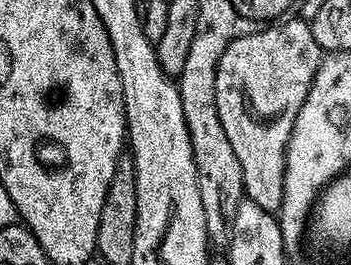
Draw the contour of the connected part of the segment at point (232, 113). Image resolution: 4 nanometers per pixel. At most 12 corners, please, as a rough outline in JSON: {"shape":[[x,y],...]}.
{"shape":[[300,17],[233,39],[215,109],[244,198],[276,213],[323,58]]}

